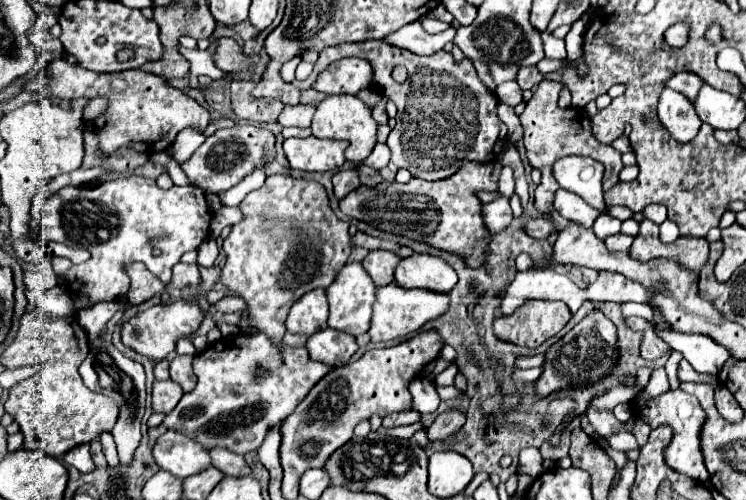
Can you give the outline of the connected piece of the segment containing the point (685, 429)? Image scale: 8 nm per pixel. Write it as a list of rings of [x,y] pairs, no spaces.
[[[674,389],[674,391],[658,395],[658,397],[646,399],[642,409],[634,409],[634,415],[638,419],[642,419],[644,423],[648,423],[652,429],[668,423],[674,429],[674,437],[672,437],[672,443],[664,450],[666,463],[674,471],[684,473],[684,475],[688,475],[696,481],[702,481],[702,483],[708,481],[708,471],[706,471],[704,455],[702,455],[702,449],[700,449],[700,431],[702,431],[702,425],[706,421],[706,413],[700,407],[700,403],[696,401],[696,397],[690,397],[682,389]]]

